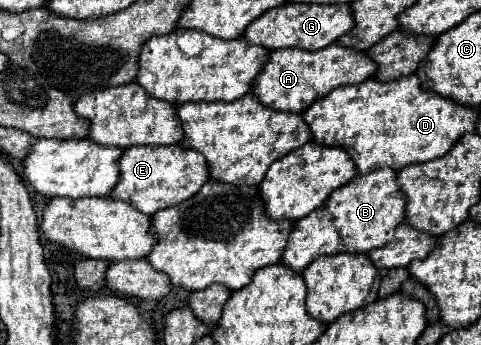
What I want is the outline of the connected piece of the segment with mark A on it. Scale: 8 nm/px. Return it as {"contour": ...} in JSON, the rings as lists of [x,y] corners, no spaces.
{"contour":[[[337,42],[313,52],[301,48],[285,48],[271,52],[271,60],[257,76],[253,92],[261,100],[261,104],[271,106],[275,110],[305,112],[315,100],[327,96],[331,90],[345,84],[365,82],[377,72],[375,68],[377,64],[367,56],[367,52],[345,48]]]}

